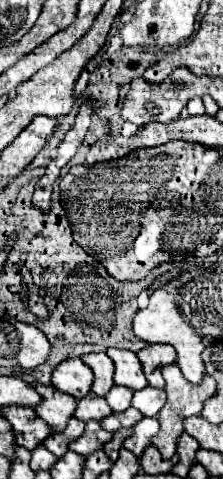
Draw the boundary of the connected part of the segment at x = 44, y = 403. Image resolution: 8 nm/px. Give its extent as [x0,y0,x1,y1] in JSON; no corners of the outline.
[33,383,77,431]

